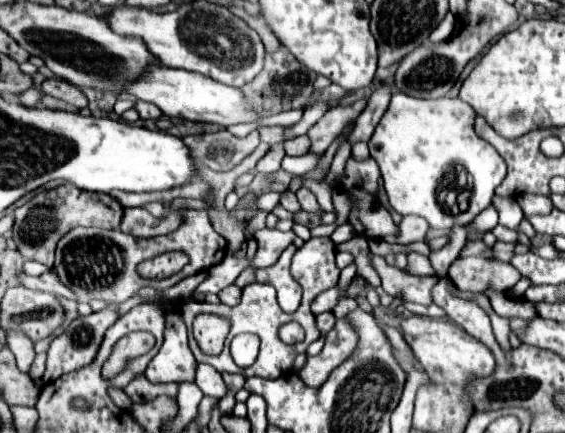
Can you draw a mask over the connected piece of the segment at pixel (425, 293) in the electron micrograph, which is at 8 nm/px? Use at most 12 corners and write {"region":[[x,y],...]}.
{"region":[[371,254],[387,294],[431,304],[437,278],[411,276]]}

